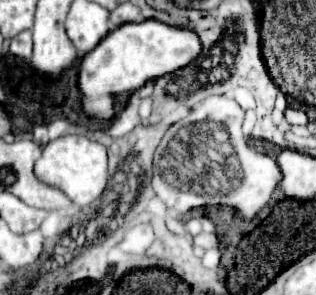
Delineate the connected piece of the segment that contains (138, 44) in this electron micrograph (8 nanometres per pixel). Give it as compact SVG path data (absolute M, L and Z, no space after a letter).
M148 19L142 23L128 23L120 29L114 29L80 63L78 85L84 95L84 111L100 119L110 119L114 115L112 95L122 91L136 91L148 81L186 67L200 55L200 49L202 45L196 33L188 29L172 29L162 21Z

